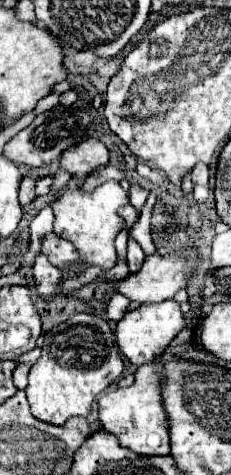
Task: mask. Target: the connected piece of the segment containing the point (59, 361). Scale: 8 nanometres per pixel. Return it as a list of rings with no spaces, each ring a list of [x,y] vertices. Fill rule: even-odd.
[[[79,313],[45,333],[43,355],[31,367],[29,385],[25,389],[29,405],[31,405],[31,413],[39,421],[45,421],[51,425],[65,425],[65,421],[71,417],[87,417],[91,413],[95,395],[103,393],[111,383],[115,383],[121,377],[121,373],[123,373],[123,361],[121,361],[121,355],[119,355],[119,349],[115,343],[115,335],[113,335],[109,323],[99,315]]]

